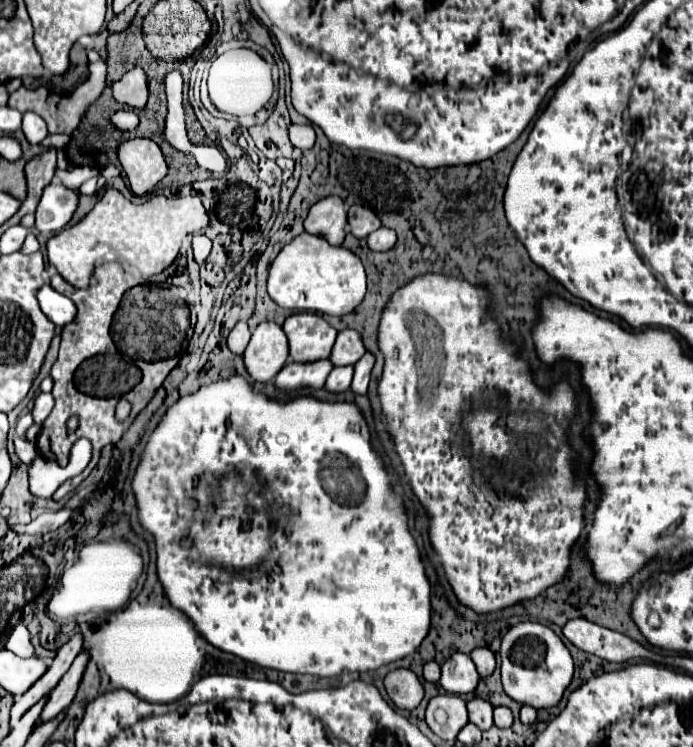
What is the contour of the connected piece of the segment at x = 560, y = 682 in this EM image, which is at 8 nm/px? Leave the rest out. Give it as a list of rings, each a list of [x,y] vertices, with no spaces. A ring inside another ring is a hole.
[[[523,621],[511,627],[501,639],[501,679],[505,693],[521,705],[535,709],[553,707],[573,679],[573,659],[563,641],[545,625]]]

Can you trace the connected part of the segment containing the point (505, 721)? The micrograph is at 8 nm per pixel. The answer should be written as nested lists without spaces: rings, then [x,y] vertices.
[[[495,707],[493,709],[493,723],[497,727],[511,727],[513,723],[513,713],[509,707]]]

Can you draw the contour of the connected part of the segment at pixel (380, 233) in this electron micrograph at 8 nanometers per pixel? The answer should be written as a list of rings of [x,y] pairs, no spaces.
[[[379,227],[377,231],[373,231],[369,237],[367,237],[367,243],[373,251],[389,251],[397,241],[397,235],[393,229],[387,229],[387,227]]]

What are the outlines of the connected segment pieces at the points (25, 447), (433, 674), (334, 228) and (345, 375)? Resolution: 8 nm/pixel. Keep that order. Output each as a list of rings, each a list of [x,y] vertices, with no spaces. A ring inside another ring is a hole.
[[[21,443],[21,445],[17,445],[17,449],[15,449],[15,453],[17,453],[17,457],[23,461],[23,463],[31,463],[31,459],[35,459],[37,457],[37,449],[35,449],[35,443]]]
[[[431,661],[431,663],[425,665],[425,669],[423,669],[423,677],[425,677],[425,681],[429,681],[429,683],[437,683],[437,681],[439,681],[439,675],[441,675],[441,667],[439,667],[435,661]]]
[[[329,195],[317,201],[305,219],[305,231],[329,239],[331,245],[341,245],[345,239],[347,211],[337,195]]]
[[[349,365],[349,367],[335,367],[331,371],[331,375],[327,377],[325,389],[329,389],[331,393],[347,391],[349,385],[351,385],[351,379],[353,379],[353,365]]]

